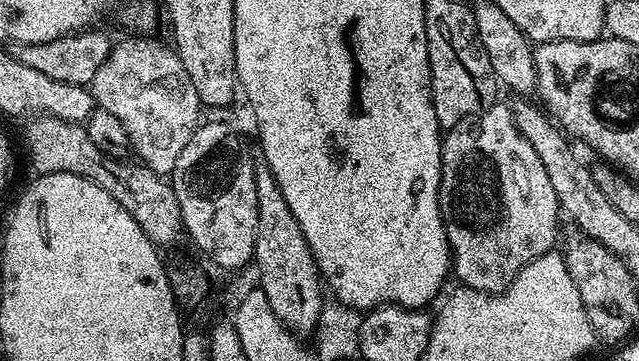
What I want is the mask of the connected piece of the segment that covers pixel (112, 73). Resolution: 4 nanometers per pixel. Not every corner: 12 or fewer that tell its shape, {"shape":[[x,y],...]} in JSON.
{"shape":[[116,40],[91,90],[169,177],[203,108],[176,50]]}

